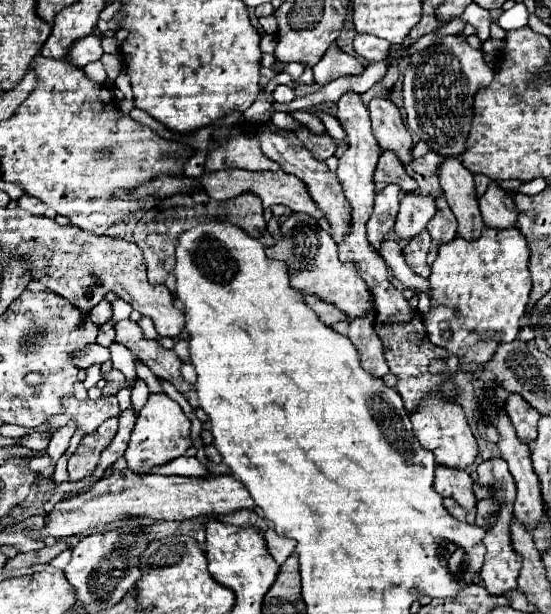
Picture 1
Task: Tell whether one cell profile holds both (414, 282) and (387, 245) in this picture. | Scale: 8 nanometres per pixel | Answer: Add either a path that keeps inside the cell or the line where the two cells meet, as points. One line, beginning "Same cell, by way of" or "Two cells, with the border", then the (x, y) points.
Same cell, by way of (400, 267)

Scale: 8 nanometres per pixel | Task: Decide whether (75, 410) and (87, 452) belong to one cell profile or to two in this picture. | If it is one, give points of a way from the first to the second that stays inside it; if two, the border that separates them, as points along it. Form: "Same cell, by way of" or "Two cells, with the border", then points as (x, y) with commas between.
Two cells, with the border (86, 435), (91, 435), (94, 431), (97, 431), (98, 427), (102, 423), (104, 423), (104, 421), (107, 421), (111, 418), (118, 418)

